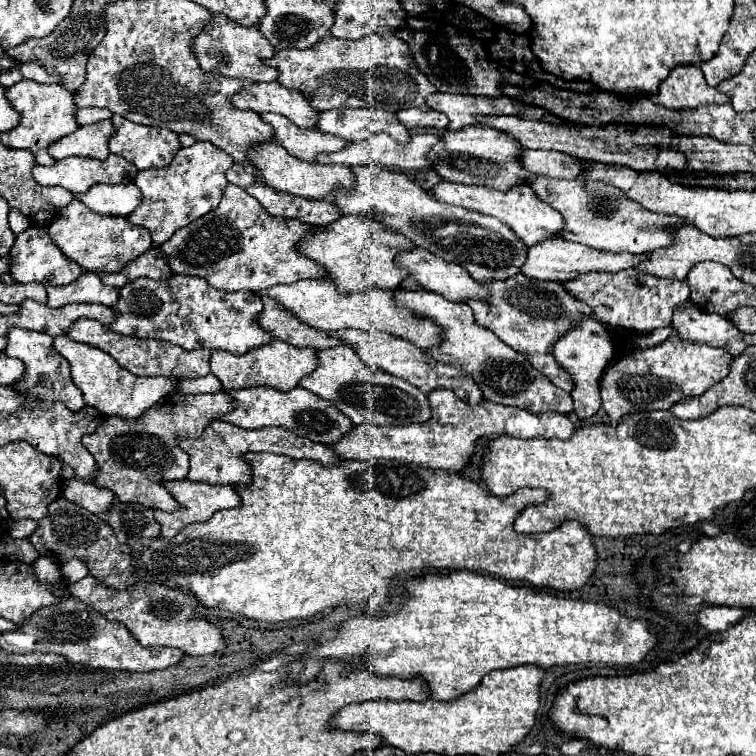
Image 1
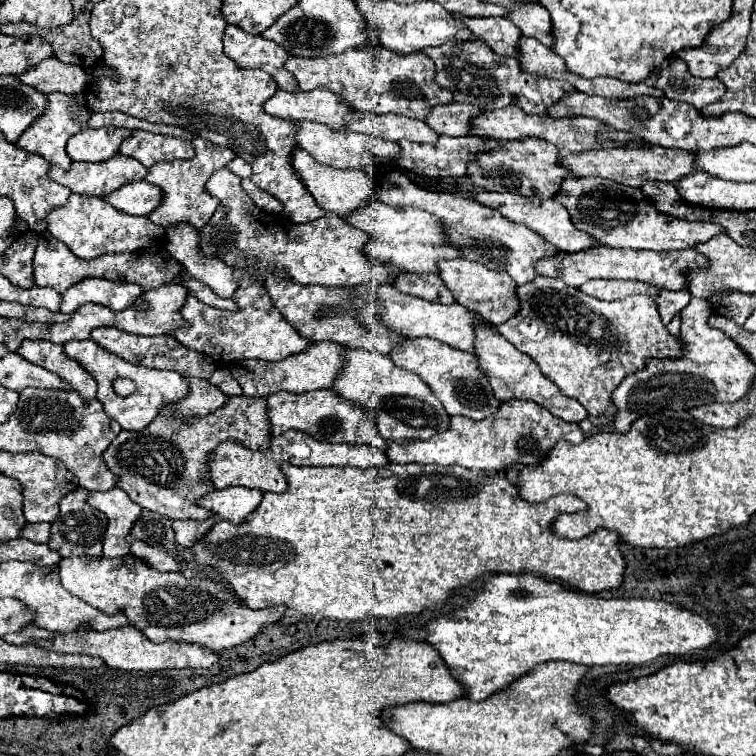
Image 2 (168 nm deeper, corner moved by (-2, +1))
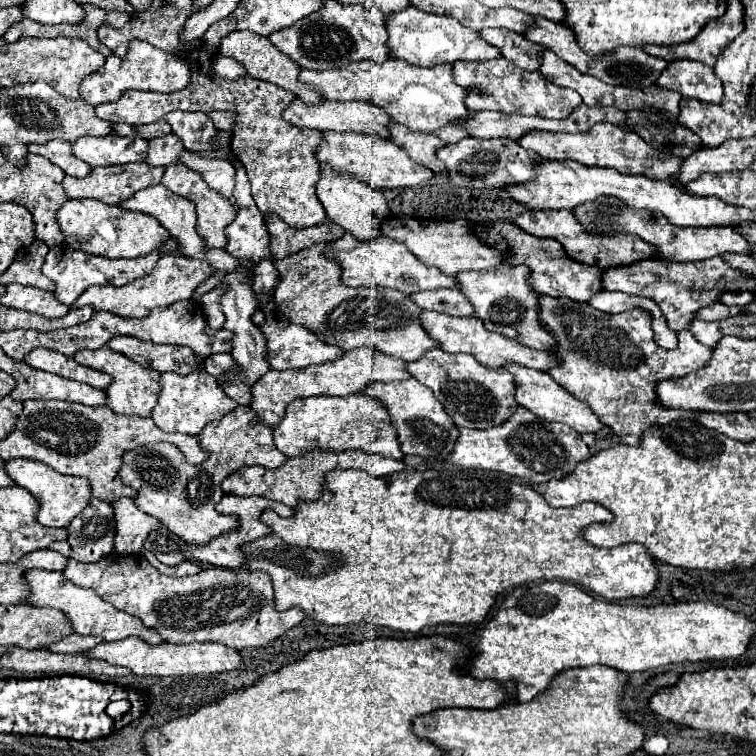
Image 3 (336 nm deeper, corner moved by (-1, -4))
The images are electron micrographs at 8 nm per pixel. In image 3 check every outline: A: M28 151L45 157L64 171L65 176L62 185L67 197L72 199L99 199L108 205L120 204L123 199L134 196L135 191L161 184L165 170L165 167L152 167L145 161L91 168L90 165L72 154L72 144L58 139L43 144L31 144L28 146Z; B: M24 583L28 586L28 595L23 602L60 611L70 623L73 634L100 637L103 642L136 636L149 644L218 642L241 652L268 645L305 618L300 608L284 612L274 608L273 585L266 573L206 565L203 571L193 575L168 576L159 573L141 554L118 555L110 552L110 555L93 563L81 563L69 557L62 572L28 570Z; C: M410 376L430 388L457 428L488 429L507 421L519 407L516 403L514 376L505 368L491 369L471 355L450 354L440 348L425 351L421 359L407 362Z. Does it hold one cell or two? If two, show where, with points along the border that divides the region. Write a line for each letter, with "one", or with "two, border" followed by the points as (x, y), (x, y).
A: two, border (91, 168), (90, 172), (84, 176), (65, 175)
B: two, border (61, 572), (66, 579), (79, 586), (91, 588), (113, 606), (137, 616), (163, 641)
C: one

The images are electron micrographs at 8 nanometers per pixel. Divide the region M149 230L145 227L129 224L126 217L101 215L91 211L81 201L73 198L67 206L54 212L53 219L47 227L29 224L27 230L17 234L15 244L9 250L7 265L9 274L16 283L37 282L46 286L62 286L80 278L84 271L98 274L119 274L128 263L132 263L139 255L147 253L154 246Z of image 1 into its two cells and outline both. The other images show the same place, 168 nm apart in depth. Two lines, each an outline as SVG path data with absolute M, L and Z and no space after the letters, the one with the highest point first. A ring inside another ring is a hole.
M75 198L67 206L54 212L47 228L51 241L66 257L82 267L82 270L98 274L119 274L128 263L154 246L149 230L145 230L145 227L129 224L126 217L95 213Z
M29 224L27 230L17 234L15 244L9 250L7 265L9 266L9 274L16 283L37 282L46 286L62 286L80 278L84 270L78 267L77 263L66 257L60 249L51 241L47 227Z

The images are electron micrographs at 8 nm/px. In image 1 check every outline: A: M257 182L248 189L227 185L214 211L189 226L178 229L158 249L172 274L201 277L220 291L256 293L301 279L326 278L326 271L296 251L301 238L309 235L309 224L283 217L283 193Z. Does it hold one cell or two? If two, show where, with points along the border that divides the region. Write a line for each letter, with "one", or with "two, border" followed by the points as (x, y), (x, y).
A: two, border (246, 189), (270, 214), (282, 217)

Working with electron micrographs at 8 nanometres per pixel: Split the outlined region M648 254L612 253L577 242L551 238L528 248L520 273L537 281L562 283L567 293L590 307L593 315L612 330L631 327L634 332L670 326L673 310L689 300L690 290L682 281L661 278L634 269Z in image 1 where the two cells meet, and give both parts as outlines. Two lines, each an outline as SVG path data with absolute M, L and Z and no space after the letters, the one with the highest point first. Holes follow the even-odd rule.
M560 237L551 238L542 243L536 243L528 248L525 263L521 266L520 273L537 281L553 281L563 283L576 279L580 274L593 271L606 271L617 273L625 269L634 268L643 260L648 259L648 254L630 254L630 253L612 253L610 251L601 251L592 249L577 242L560 239Z
M634 268L617 273L593 271L580 274L576 279L564 281L562 286L575 299L590 307L600 322L612 330L614 327L631 327L633 334L669 327L673 310L690 296L689 286L684 282L641 273Z

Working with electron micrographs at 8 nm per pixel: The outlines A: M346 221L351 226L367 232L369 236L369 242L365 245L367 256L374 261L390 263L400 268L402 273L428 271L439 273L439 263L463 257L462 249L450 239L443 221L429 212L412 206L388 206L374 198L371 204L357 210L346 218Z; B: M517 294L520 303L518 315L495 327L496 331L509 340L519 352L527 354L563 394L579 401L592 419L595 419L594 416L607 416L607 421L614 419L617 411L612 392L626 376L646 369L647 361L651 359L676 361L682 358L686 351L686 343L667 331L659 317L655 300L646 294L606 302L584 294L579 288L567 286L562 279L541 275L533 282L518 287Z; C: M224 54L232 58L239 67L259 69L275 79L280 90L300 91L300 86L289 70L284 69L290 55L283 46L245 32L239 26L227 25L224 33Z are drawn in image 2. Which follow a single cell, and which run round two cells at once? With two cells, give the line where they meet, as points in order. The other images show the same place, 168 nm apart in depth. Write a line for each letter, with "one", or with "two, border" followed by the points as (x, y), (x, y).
A: one
B: one
C: one

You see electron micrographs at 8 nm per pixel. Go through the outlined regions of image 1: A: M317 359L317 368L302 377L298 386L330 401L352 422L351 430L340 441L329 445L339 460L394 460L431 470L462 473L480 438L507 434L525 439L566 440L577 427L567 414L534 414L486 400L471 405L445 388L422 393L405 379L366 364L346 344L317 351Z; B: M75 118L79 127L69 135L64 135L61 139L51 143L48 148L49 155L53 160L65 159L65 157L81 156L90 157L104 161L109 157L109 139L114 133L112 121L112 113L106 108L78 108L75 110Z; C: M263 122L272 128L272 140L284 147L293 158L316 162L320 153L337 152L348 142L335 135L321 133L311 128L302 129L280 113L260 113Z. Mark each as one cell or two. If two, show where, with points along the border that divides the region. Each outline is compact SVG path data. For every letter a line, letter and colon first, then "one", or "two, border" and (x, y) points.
A: two, border (426, 394), (430, 415), (428, 419), (422, 422), (384, 425), (372, 422), (353, 424)
B: two, border (109, 119), (96, 120), (79, 126)
C: one

